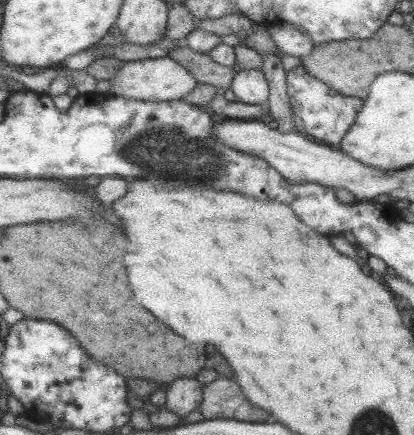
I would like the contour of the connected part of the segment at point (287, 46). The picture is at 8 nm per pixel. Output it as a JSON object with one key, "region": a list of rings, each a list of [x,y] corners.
{"region":[[[268,25],[266,32],[274,42],[276,48],[289,56],[309,55],[313,49],[313,43],[303,31],[299,31],[293,26]]]}

